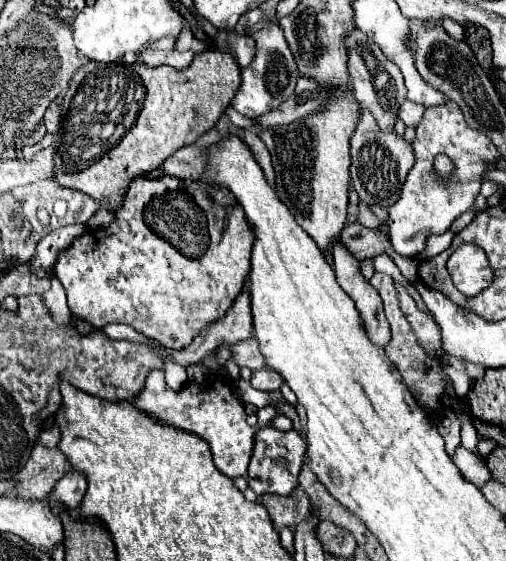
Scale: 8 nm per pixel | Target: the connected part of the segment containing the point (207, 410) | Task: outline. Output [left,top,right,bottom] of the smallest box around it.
[133,368,257,478]

